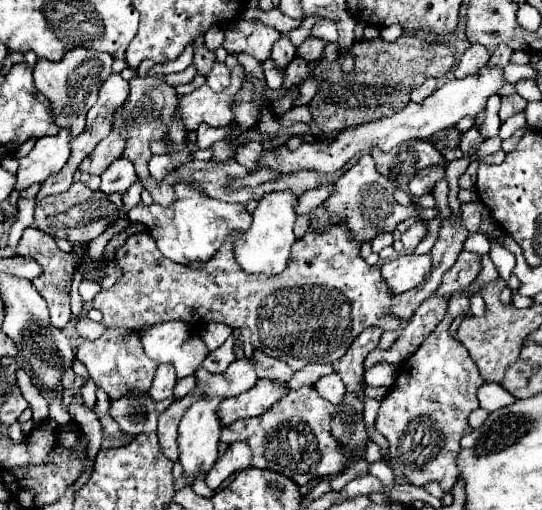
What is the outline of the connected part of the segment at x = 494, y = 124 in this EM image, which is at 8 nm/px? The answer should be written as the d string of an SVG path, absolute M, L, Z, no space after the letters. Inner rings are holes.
M490 96L488 98L488 112L486 112L486 118L484 118L484 128L480 130L480 134L484 138L490 138L490 136L498 134L498 128L500 128L498 106L500 106L500 96Z

